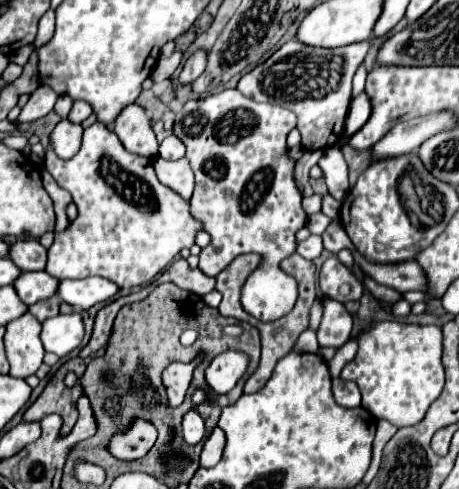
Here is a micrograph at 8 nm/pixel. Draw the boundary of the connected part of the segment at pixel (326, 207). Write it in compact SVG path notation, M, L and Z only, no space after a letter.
M326 193L323 195L322 200L322 212L330 217L336 219L340 215L341 203L333 199L333 197Z

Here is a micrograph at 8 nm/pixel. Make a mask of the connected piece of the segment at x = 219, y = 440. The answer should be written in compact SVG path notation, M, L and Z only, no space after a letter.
M216 427L210 433L210 437L204 441L204 449L202 449L202 457L200 457L200 467L206 467L206 469L214 467L220 461L222 453L224 453L224 445L226 445L224 431L220 427Z

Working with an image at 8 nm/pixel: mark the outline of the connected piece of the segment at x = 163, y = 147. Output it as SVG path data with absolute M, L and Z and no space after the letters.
M168 135L160 143L160 157L164 157L164 159L180 159L180 157L184 157L184 143L176 135Z

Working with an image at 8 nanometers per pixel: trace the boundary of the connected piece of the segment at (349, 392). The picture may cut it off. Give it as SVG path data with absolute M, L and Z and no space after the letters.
M334 379L332 391L334 391L334 399L336 399L338 405L360 407L360 389L358 389L356 383L344 381L344 379Z

